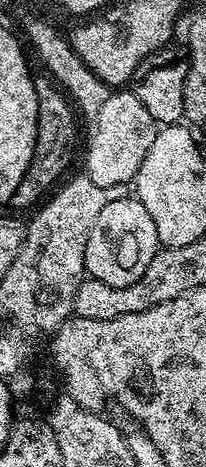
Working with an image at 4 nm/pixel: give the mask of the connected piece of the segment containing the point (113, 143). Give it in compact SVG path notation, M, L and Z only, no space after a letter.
M129 90L111 91L108 100L104 102L98 112L93 113L92 120L94 120L94 129L90 132L90 145L86 148L84 174L92 182L96 182L96 186L129 185L144 162L144 154L148 154L148 149L152 147L152 138L156 138L159 125L155 124L152 114L148 114L148 110L144 110L140 98L136 98L136 94Z

